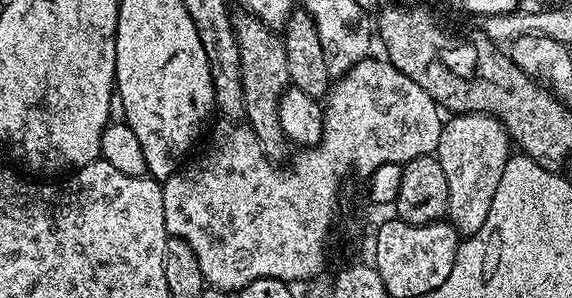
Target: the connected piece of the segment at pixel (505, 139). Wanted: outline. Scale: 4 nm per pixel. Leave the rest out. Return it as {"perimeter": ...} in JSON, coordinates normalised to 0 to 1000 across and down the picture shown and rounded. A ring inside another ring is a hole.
{"perimeter":[[[813,376],[790,386],[787,399],[776,413],[757,520],[771,544],[778,611],[785,621],[780,735],[804,795],[815,799],[834,785],[855,721],[855,691],[862,691],[862,651],[869,651],[876,581],[897,520],[897,473],[879,413],[853,376]]]}

